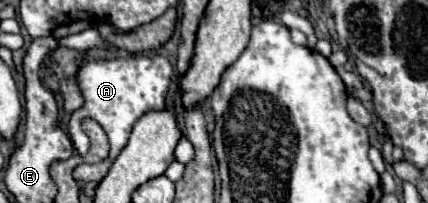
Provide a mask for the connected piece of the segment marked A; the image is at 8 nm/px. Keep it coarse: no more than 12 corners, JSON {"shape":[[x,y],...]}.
{"shape":[[164,56],[90,60],[78,70],[84,106],[110,142],[100,164],[80,164],[76,180],[100,182],[134,122],[166,106],[172,66]]}

